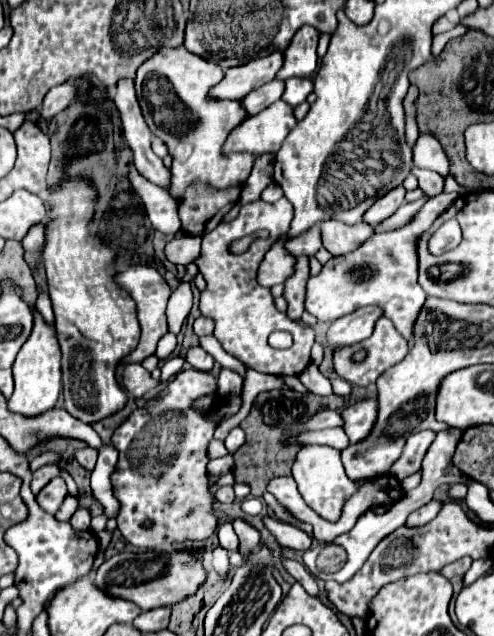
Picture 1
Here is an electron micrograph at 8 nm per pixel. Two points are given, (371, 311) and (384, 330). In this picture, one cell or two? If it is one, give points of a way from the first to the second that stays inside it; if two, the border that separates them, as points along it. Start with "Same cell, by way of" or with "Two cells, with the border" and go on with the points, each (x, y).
Two cells, with the border (331, 354), (369, 338), (373, 333), (377, 320), (383, 315)

